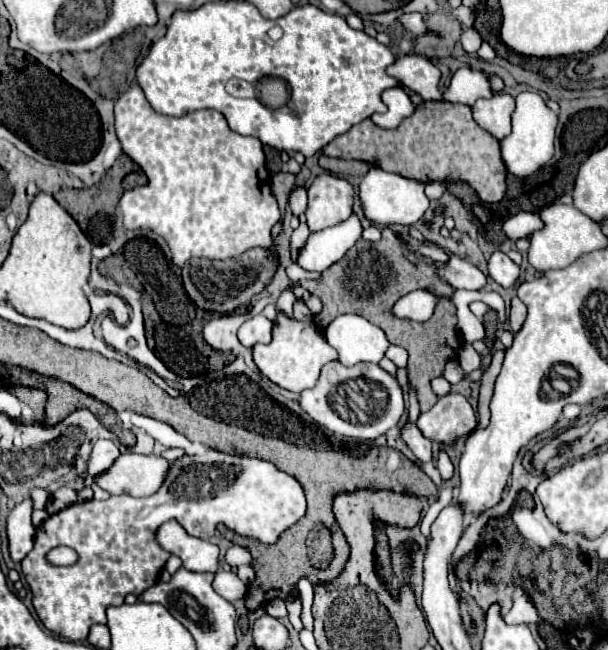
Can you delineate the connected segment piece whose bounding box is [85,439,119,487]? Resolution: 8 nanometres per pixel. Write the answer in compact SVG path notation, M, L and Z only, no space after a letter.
M99 439L95 443L95 447L93 447L93 453L91 453L91 461L88 464L88 477L85 480L85 486L91 487L93 484L93 475L105 471L113 463L113 459L117 455L119 455L119 451L117 451L117 445L113 441Z

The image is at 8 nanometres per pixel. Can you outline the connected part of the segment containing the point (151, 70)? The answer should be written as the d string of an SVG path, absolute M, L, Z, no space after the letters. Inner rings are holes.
M211 1L201 5L199 9L173 13L165 37L153 43L145 59L139 63L137 81L147 101L157 113L177 117L197 109L217 109L225 115L229 127L235 133L253 135L261 143L271 145L280 152L294 151L303 153L305 157L311 157L317 151L321 151L329 141L333 141L333 137L349 131L353 125L361 123L373 113L385 113L385 103L381 101L381 93L385 89L402 87L409 96L415 94L385 73L385 69L393 61L395 55L391 53L389 47L365 35L365 31L351 29L343 17L325 13L315 5L293 7L287 15L269 21L263 19L257 7L247 1L227 1L227 3ZM233 77L245 79L249 83L255 83L261 77L279 77L287 81L291 85L291 103L295 107L295 113L267 109L257 99L231 97L225 91L225 83Z

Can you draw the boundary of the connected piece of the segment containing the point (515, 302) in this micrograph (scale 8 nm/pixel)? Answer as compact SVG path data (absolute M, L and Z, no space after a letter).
M513 297L511 299L511 309L509 309L509 325L511 325L511 329L513 331L521 329L525 317L527 317L527 307L521 303L521 299Z

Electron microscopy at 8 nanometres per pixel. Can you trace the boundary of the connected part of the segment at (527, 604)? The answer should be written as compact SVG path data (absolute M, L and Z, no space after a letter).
M517 589L515 597L513 597L513 607L511 611L505 615L505 619L509 623L537 623L539 613L531 601L531 595L519 595L519 593L527 593L525 589Z

